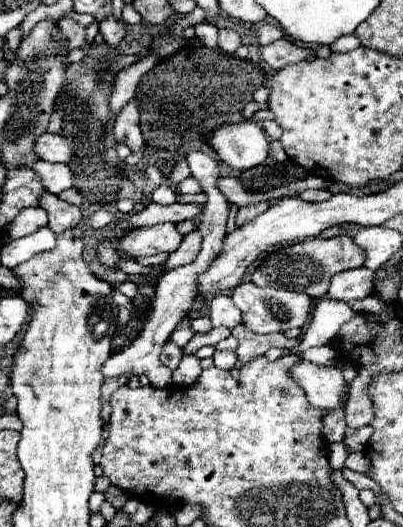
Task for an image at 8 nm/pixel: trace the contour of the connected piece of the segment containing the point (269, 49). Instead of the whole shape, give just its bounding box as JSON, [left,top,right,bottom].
[262,38,316,70]

